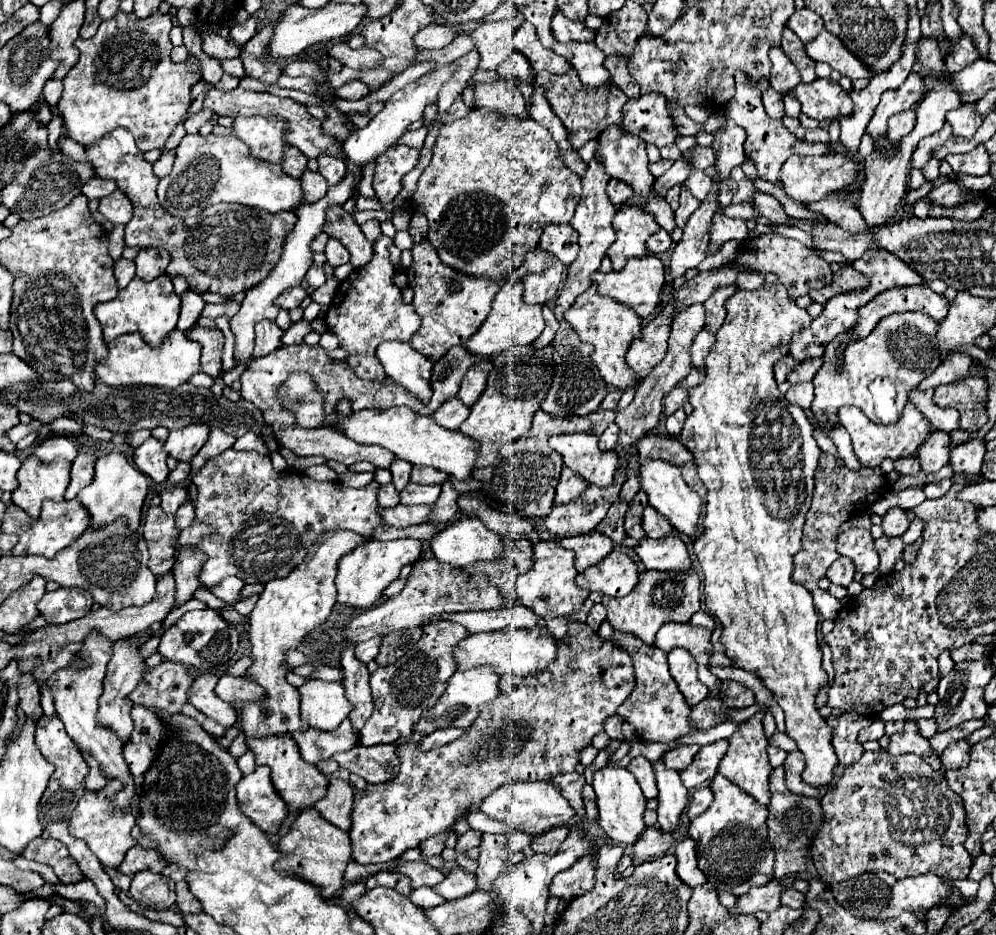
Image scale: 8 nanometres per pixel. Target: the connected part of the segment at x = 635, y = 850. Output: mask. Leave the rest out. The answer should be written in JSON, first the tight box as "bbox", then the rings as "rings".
{"bbox":[632,828,672,862],"rings":[[[644,828],[632,846],[632,856],[636,862],[646,862],[660,858],[672,848],[672,834],[662,834],[658,828]]]}

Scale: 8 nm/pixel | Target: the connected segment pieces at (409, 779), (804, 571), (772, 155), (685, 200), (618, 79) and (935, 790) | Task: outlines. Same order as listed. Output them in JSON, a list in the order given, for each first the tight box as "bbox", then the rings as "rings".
[{"bbox":[350,622,634,866],"rings":[[[570,622],[566,638],[558,642],[558,656],[548,670],[530,676],[506,674],[500,686],[500,700],[484,706],[460,740],[428,752],[416,748],[418,742],[396,744],[396,756],[400,760],[398,774],[382,784],[366,784],[364,790],[352,788],[354,808],[350,838],[352,858],[358,864],[366,866],[400,858],[408,848],[418,848],[422,840],[452,828],[456,818],[478,810],[484,798],[506,782],[552,780],[558,774],[572,772],[578,764],[580,748],[586,748],[590,740],[604,730],[604,720],[616,714],[616,708],[630,696],[634,688],[634,668],[628,652],[610,640],[602,640],[586,622]]]},{"bbox":[792,454,886,619],"rings":[[[830,454],[820,456],[820,464],[816,468],[816,490],[812,498],[812,506],[806,512],[806,524],[804,524],[804,540],[802,540],[802,550],[796,554],[796,568],[792,574],[792,580],[804,584],[812,592],[814,605],[818,612],[825,619],[836,619],[838,612],[842,609],[839,600],[833,597],[827,590],[818,587],[818,580],[826,576],[826,568],[838,560],[836,552],[836,536],[838,528],[854,514],[862,512],[868,506],[872,506],[886,490],[886,478],[880,468],[866,468],[862,466],[860,470],[852,472],[844,466],[840,458],[834,458]]]},{"bbox":[728,72,828,185],"rings":[[[736,72],[736,96],[728,102],[730,108],[730,120],[734,120],[736,124],[740,124],[746,130],[746,156],[754,162],[756,166],[756,178],[762,180],[770,180],[775,185],[780,184],[780,169],[784,162],[788,160],[788,156],[792,154],[800,154],[800,156],[814,156],[814,154],[828,154],[828,144],[814,144],[814,142],[806,142],[806,140],[798,140],[792,132],[788,132],[782,122],[772,120],[762,104],[762,92],[752,86],[748,82],[748,76],[744,76],[744,72]]]},{"bbox":[676,188,700,228],"rings":[[[686,188],[680,190],[680,208],[676,210],[676,222],[682,228],[688,222],[688,216],[700,206],[700,200],[696,200]]]},{"bbox":[604,54,640,98],"rings":[[[612,54],[612,56],[606,56],[604,66],[608,68],[612,82],[618,84],[618,86],[624,90],[624,94],[626,94],[628,98],[640,96],[640,88],[638,88],[638,84],[632,80],[624,56],[614,56],[614,54]]]},{"bbox":[810,750,972,884],"rings":[[[886,750],[866,751],[864,756],[848,766],[838,780],[836,788],[828,790],[822,798],[826,824],[820,828],[810,860],[818,878],[826,884],[840,884],[868,870],[884,870],[896,878],[918,876],[932,872],[940,878],[966,878],[970,872],[972,856],[964,848],[964,806],[956,792],[952,792],[942,772],[934,772],[920,756],[902,754],[890,756]]]}]

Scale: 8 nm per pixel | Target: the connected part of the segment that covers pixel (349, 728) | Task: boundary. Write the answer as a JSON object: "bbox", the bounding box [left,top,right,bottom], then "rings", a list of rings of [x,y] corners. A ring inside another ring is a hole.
{"bbox":[292,720,356,764],"rings":[[[344,720],[332,732],[310,728],[308,732],[296,732],[296,736],[292,738],[300,748],[302,760],[308,764],[318,764],[322,760],[328,760],[336,752],[344,752],[356,744],[356,734],[350,720]]]}

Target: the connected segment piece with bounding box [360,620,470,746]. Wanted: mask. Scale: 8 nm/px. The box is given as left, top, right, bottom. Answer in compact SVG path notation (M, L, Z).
M436 620L432 624L426 624L422 626L422 636L414 644L410 658L400 658L394 664L380 666L370 674L374 712L360 730L362 746L394 744L396 740L412 734L422 714L438 702L438 698L446 690L450 676L458 670L458 664L454 660L454 648L468 634L470 632L462 624L448 620Z

